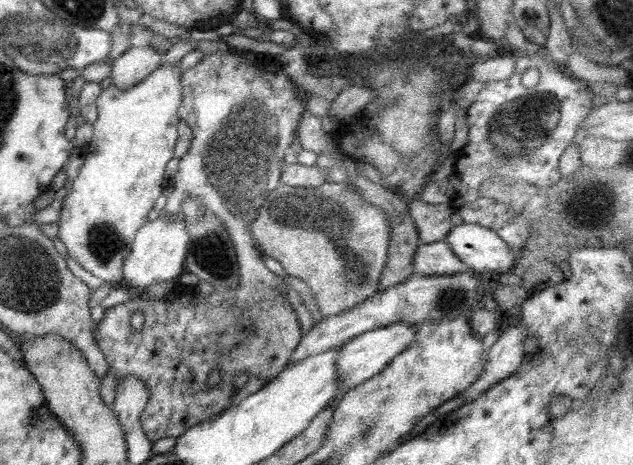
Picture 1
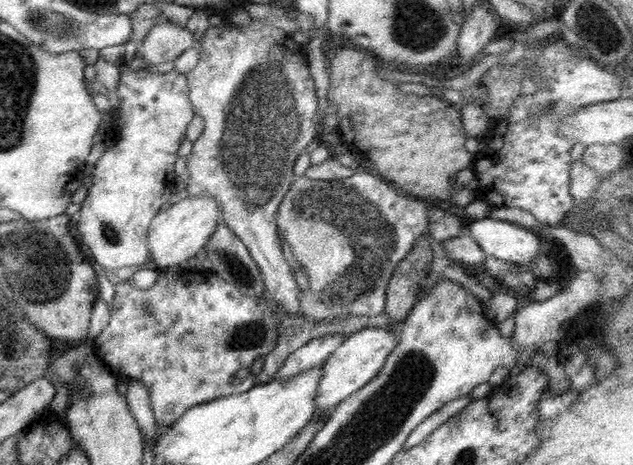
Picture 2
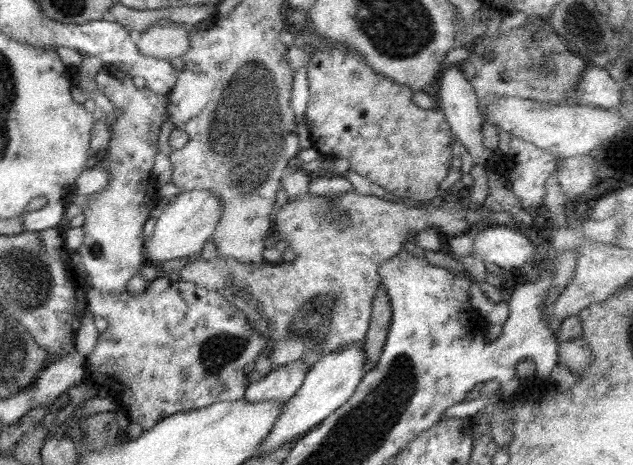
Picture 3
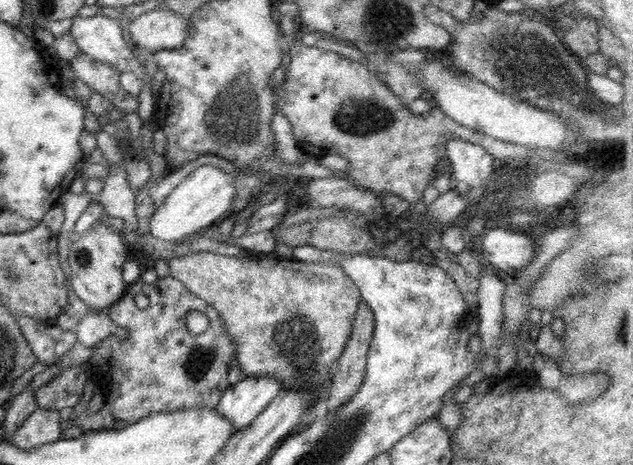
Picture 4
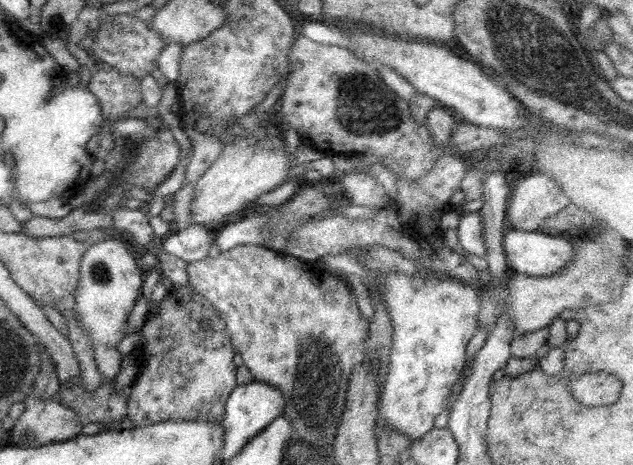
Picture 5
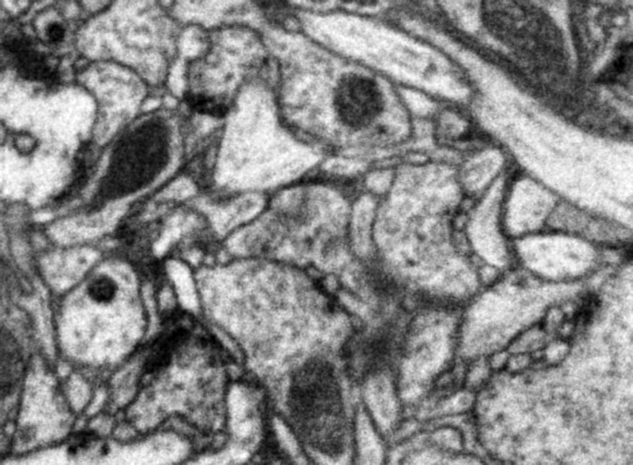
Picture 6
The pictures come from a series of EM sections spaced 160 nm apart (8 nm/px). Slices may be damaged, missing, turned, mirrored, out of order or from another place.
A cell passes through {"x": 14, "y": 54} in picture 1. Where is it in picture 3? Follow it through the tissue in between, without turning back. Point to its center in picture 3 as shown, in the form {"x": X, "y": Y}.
{"x": 21, "y": 19}

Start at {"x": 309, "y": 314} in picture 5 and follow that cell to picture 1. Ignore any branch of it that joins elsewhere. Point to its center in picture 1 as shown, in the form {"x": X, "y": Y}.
{"x": 324, "y": 235}

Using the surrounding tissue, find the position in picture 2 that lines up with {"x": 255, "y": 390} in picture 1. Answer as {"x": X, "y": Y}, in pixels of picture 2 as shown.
{"x": 267, "y": 381}

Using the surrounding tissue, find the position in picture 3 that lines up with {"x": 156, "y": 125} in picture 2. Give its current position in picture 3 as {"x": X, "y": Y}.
{"x": 141, "y": 135}

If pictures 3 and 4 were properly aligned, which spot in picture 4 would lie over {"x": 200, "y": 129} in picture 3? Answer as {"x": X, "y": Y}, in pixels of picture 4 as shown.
{"x": 187, "y": 127}

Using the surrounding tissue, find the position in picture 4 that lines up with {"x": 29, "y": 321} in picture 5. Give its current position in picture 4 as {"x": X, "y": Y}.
{"x": 15, "y": 319}

